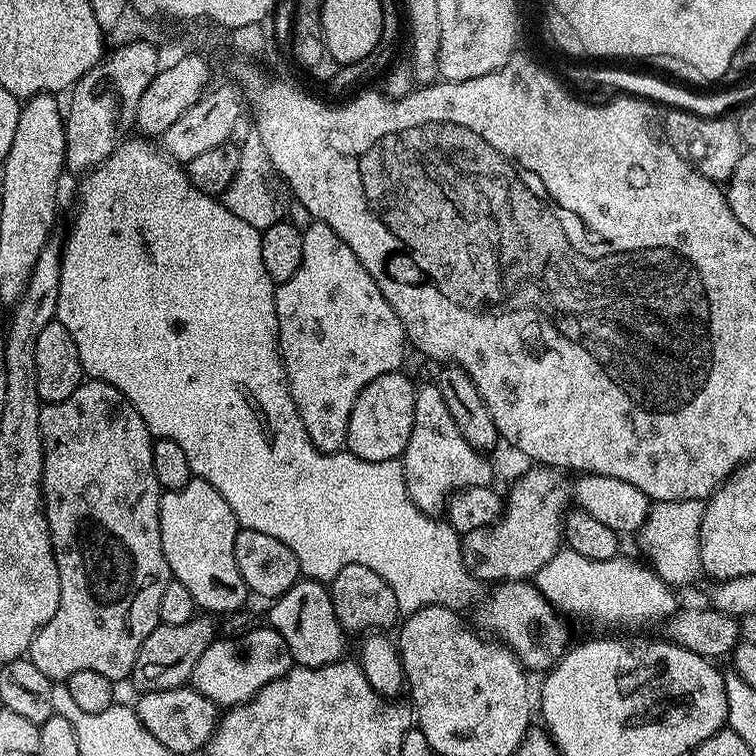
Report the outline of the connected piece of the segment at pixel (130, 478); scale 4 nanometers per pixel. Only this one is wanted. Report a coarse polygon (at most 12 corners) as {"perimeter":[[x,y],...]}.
{"perimeter":[[91,378],[41,407],[60,608],[30,659],[127,681],[160,623],[154,437]]}

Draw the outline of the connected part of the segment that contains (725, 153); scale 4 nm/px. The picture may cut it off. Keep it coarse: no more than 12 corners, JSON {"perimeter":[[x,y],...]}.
{"perimeter":[[668,110],[664,135],[706,178],[727,182],[746,145],[728,118]]}

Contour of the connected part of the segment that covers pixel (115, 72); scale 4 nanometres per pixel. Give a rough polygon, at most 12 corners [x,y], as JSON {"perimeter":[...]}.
{"perimeter":[[155,43],[111,49],[70,89],[64,158],[97,168],[133,131]]}

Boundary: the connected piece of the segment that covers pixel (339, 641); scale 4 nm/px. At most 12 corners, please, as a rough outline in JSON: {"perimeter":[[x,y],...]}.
{"perimeter":[[297,581],[269,608],[295,665],[345,655],[346,633],[321,581]]}

